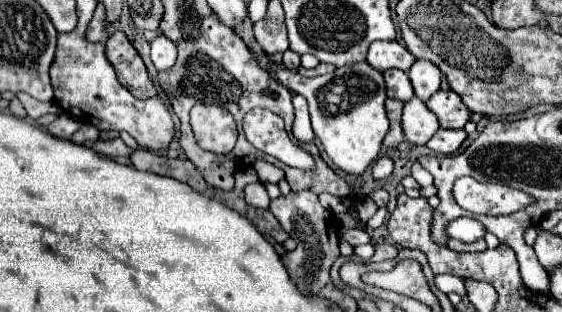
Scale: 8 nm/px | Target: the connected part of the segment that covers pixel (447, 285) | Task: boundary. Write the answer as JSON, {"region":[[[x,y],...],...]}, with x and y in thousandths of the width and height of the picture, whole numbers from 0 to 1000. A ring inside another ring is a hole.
{"region":[[[785,878],[785,885],[774,885],[774,910],[792,942],[813,936],[817,949],[831,949],[831,923],[827,923],[824,891],[813,891],[813,885],[802,885],[802,878]]]}

